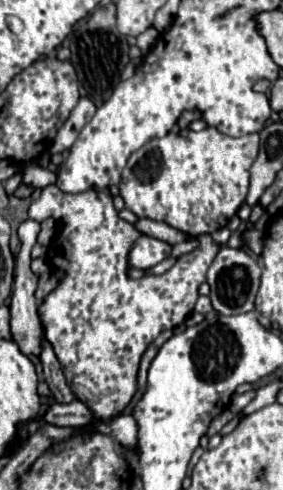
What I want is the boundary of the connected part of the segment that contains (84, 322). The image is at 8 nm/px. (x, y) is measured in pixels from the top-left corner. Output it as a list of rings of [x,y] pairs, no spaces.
[[[48,185],[32,201],[28,215],[34,221],[44,221],[48,217],[56,219],[62,229],[60,235],[48,247],[48,261],[64,273],[58,287],[46,295],[46,301],[38,307],[38,315],[44,327],[46,341],[52,345],[64,375],[70,379],[74,395],[84,401],[96,417],[114,417],[130,403],[136,391],[136,373],[138,363],[146,347],[166,329],[174,329],[188,313],[194,309],[198,299],[198,287],[206,281],[206,271],[218,253],[218,245],[210,235],[200,237],[196,251],[182,255],[178,263],[164,275],[143,276],[140,279],[128,277],[128,253],[134,247],[134,241],[142,235],[132,223],[118,217],[112,197],[102,191],[84,191],[78,195],[62,193],[56,185]]]

